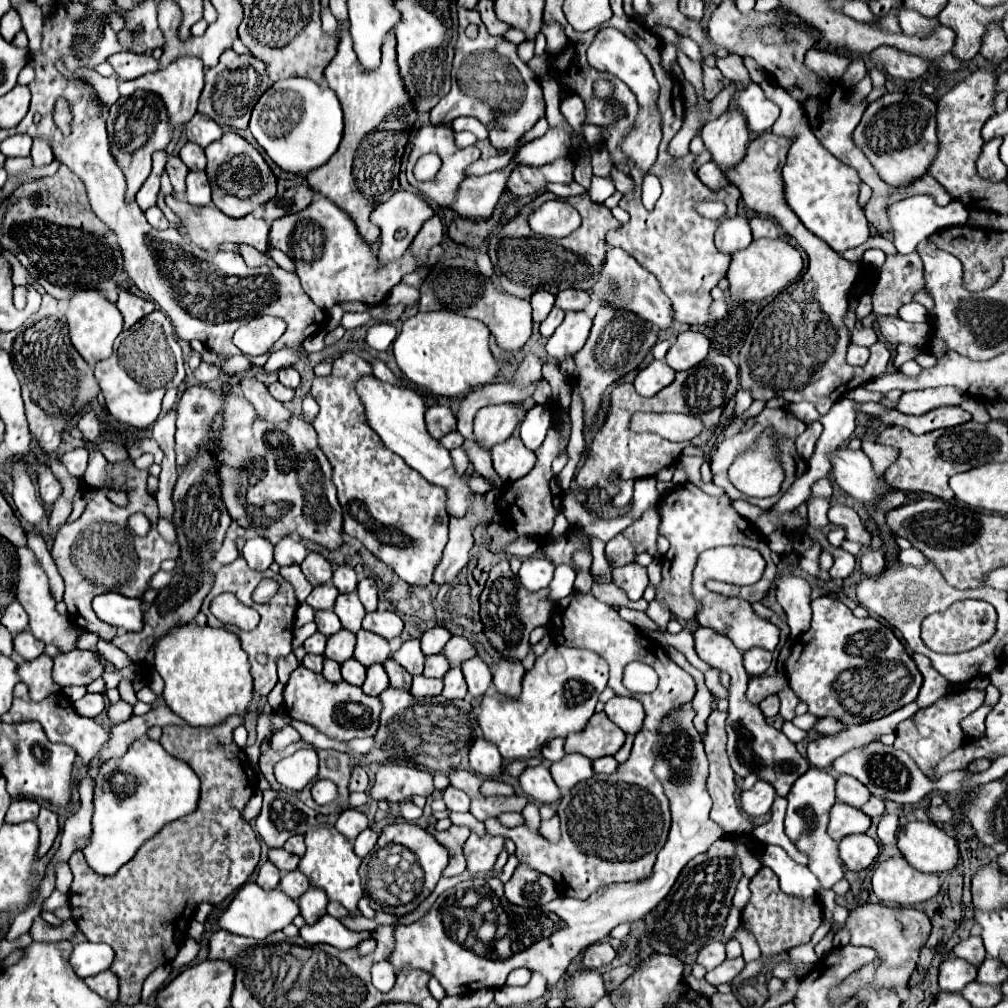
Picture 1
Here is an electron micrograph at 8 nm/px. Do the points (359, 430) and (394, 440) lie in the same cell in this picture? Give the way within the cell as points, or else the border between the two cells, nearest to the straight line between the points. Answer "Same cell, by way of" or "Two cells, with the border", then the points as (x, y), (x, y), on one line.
Two cells, with the border (356, 391), (357, 396), (362, 400), (367, 424), (377, 433), (381, 442), (391, 452), (398, 454), (413, 470), (419, 472)

